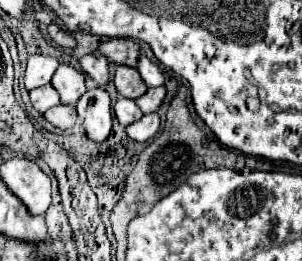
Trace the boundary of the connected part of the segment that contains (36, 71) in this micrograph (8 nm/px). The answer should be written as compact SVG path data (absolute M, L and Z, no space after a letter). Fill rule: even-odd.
M29 55L27 59L27 71L25 71L25 87L37 89L51 81L53 73L57 71L59 61L49 55Z

